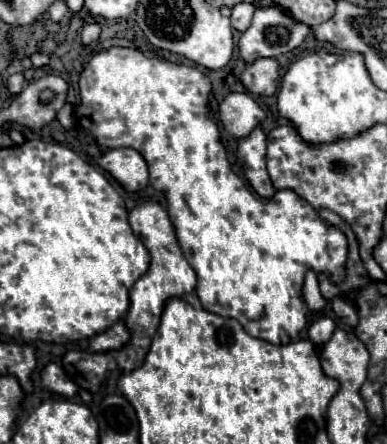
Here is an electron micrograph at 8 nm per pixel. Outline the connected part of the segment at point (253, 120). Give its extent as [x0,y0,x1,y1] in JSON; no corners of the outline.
[220,92,264,138]

